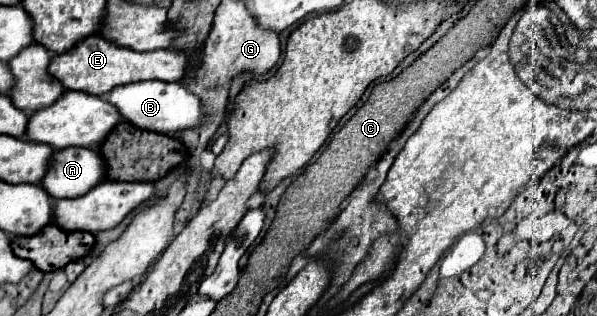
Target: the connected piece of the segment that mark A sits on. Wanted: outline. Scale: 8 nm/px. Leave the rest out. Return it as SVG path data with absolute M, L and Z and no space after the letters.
M63 148L55 150L41 186L57 200L79 198L105 178L105 160L101 160L99 150Z

